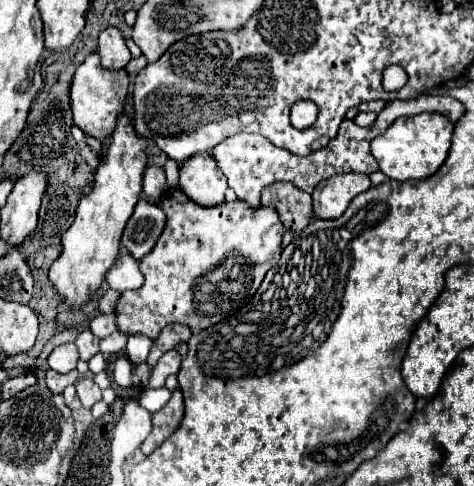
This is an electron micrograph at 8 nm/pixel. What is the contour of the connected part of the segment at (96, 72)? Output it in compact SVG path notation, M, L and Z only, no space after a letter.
M96 53L88 55L70 81L70 109L72 109L74 125L78 125L90 137L104 141L110 135L110 131L114 131L116 119L124 109L126 95L128 95L128 73L126 73L126 69L106 71L100 65L100 59L98 59Z

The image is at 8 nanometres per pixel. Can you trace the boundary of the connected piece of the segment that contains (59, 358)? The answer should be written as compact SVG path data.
M74 343L56 347L48 357L48 367L58 373L68 373L68 371L76 369L76 363L78 363L78 349Z

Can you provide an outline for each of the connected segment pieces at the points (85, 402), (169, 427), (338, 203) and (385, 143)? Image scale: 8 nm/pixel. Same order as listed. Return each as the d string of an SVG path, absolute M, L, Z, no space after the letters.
M86 377L86 379L80 379L76 383L76 395L78 395L82 407L90 409L96 401L102 399L102 389L90 377Z
M176 389L170 397L170 401L152 415L152 431L140 445L140 451L144 455L150 455L156 447L160 447L180 425L180 419L184 415L184 399L180 389Z
M346 173L346 175L336 175L336 177L328 177L322 183L316 185L314 193L312 193L312 209L314 209L314 217L318 219L336 219L340 217L348 203L368 191L372 187L368 175L354 175L354 173Z
M420 113L414 117L398 117L386 133L372 141L372 155L376 157L380 171L396 181L426 179L434 175L448 157L454 123L440 113Z

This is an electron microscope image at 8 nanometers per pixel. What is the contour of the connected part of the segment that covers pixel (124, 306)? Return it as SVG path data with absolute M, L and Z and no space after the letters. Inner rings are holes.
M168 187L158 201L158 207L166 213L166 225L154 249L140 261L140 271L144 273L146 281L138 291L122 293L116 305L116 323L118 329L126 335L142 333L150 339L156 339L158 333L170 323L182 323L192 331L220 323L254 297L266 271L280 259L282 235L286 229L276 209L270 205L250 207L246 201L236 199L232 203L224 201L214 207L202 207L194 203L184 191Z

